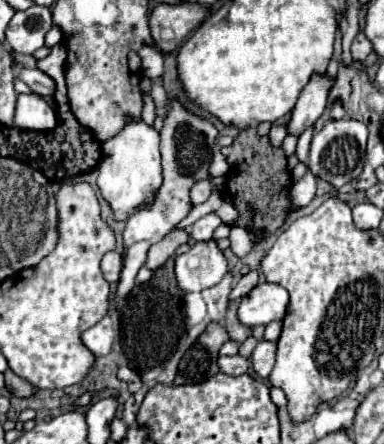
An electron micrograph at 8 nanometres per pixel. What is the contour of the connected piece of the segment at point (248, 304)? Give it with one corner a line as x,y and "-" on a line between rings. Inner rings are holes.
260,283
240,299
238,321
246,327
282,321
288,307
288,291
276,283

